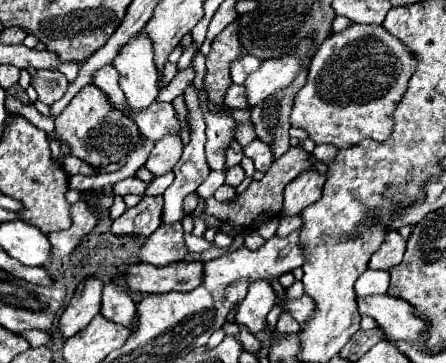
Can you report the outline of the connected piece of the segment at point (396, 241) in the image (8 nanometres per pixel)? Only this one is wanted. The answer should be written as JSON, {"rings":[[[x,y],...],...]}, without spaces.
{"rings":[[[389,231],[383,245],[371,255],[369,259],[369,269],[381,269],[389,271],[391,267],[399,265],[405,253],[405,241],[397,231]]]}

